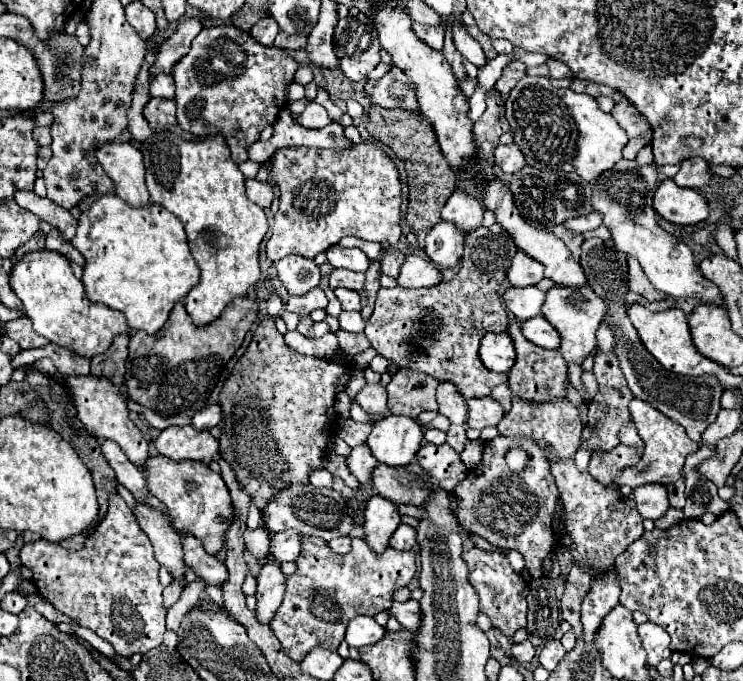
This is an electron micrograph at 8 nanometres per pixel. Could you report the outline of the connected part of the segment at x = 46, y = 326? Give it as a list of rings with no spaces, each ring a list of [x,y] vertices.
[[[35,250],[25,254],[21,260],[15,260],[13,266],[9,284],[23,302],[23,310],[33,322],[33,330],[49,338],[49,342],[93,358],[111,346],[113,336],[129,332],[127,320],[121,312],[105,308],[103,304],[93,304],[85,296],[83,284],[73,276],[65,256],[51,250]]]

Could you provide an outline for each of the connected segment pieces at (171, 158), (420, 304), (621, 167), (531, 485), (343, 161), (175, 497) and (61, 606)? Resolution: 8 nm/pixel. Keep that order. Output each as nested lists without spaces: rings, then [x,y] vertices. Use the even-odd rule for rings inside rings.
[[[155,130],[153,136],[149,136],[139,144],[139,150],[145,162],[145,182],[151,200],[173,212],[185,226],[191,254],[201,270],[199,284],[193,286],[191,292],[185,296],[185,308],[197,326],[205,326],[217,320],[223,308],[233,298],[247,296],[247,292],[251,292],[251,288],[257,286],[257,280],[261,276],[257,262],[259,244],[269,228],[265,212],[245,196],[245,176],[239,172],[237,164],[233,162],[229,146],[225,144],[223,136],[213,134],[195,142],[187,142],[175,132]]]
[[[493,224],[489,228],[481,226],[467,234],[461,270],[449,282],[441,282],[437,286],[417,288],[417,290],[415,288],[409,290],[401,286],[379,288],[373,316],[365,324],[365,336],[369,338],[371,346],[397,368],[411,368],[417,372],[431,374],[439,382],[453,382],[457,390],[463,394],[463,398],[483,398],[497,384],[507,384],[507,374],[497,374],[497,372],[487,370],[483,362],[479,360],[477,350],[479,350],[481,338],[487,332],[507,330],[509,320],[507,320],[507,312],[503,308],[503,302],[497,290],[507,276],[507,268],[515,252],[517,252],[515,242],[499,224]]]
[[[619,160],[613,170],[603,172],[593,182],[593,208],[603,214],[603,224],[609,228],[615,246],[635,256],[657,290],[665,292],[667,296],[695,296],[701,304],[715,304],[721,308],[725,306],[721,290],[703,278],[699,266],[693,260],[693,252],[687,244],[679,242],[675,236],[667,234],[659,228],[653,210],[653,192],[657,188],[657,168],[655,166],[639,166],[635,160]]]
[[[497,436],[495,440],[485,442],[481,462],[473,470],[469,470],[461,484],[457,484],[453,496],[457,498],[455,510],[459,526],[463,530],[485,538],[495,546],[505,546],[521,552],[525,558],[525,570],[533,578],[543,576],[541,562],[555,546],[551,524],[555,506],[559,502],[559,492],[549,472],[549,462],[543,450],[537,448],[537,444],[533,444],[533,440],[511,440],[505,436]],[[511,448],[521,448],[529,456],[527,466],[521,472],[513,472],[505,462],[505,454]]]
[[[355,144],[351,150],[315,150],[315,148],[283,148],[279,150],[273,158],[271,158],[271,176],[277,180],[279,188],[281,188],[281,196],[279,196],[279,210],[273,218],[273,226],[271,226],[271,238],[267,240],[267,258],[271,258],[273,262],[299,252],[305,258],[315,258],[315,254],[325,252],[327,248],[331,248],[333,244],[337,244],[341,238],[345,236],[357,236],[361,240],[371,240],[371,242],[383,242],[389,240],[389,244],[397,244],[399,236],[401,236],[401,180],[399,180],[399,172],[395,168],[395,162],[381,152],[375,144]]]
[[[151,456],[143,464],[143,472],[149,492],[167,506],[167,514],[173,526],[181,534],[189,534],[201,540],[209,554],[217,554],[225,542],[225,532],[233,522],[231,496],[221,476],[201,462],[173,462],[165,456]]]
[[[119,494],[109,496],[109,512],[87,540],[81,550],[67,550],[49,540],[37,540],[25,544],[19,552],[21,564],[33,572],[33,582],[43,598],[47,598],[59,612],[75,620],[79,626],[93,630],[97,636],[107,640],[117,654],[133,656],[135,652],[145,654],[163,642],[165,634],[165,606],[163,606],[163,586],[159,582],[159,562],[153,558],[153,546],[149,538],[139,528],[137,518]]]

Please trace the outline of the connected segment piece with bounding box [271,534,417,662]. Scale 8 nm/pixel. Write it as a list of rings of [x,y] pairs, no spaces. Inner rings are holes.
[[[301,534],[301,556],[295,560],[295,564],[297,564],[297,572],[287,576],[283,604],[271,622],[271,630],[277,636],[277,640],[281,642],[283,652],[295,662],[301,662],[309,654],[309,650],[313,650],[315,646],[321,646],[327,650],[337,650],[337,646],[341,644],[341,640],[345,636],[345,628],[347,628],[349,620],[353,620],[357,614],[385,612],[389,608],[389,604],[393,604],[393,592],[407,586],[417,570],[413,552],[401,552],[401,550],[387,548],[383,554],[375,554],[367,546],[365,540],[355,538],[353,550],[349,554],[341,556],[341,554],[335,554],[329,548],[329,544],[325,540],[321,540],[319,536],[305,536],[305,534]]]

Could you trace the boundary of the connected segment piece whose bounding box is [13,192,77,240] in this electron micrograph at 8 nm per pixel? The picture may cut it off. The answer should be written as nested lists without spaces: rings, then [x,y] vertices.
[[[15,192],[13,194],[13,200],[33,212],[35,216],[39,216],[43,222],[49,222],[51,226],[55,226],[65,240],[71,240],[75,236],[75,230],[77,230],[77,220],[69,214],[69,210],[53,204],[49,198],[39,198],[35,192]]]

